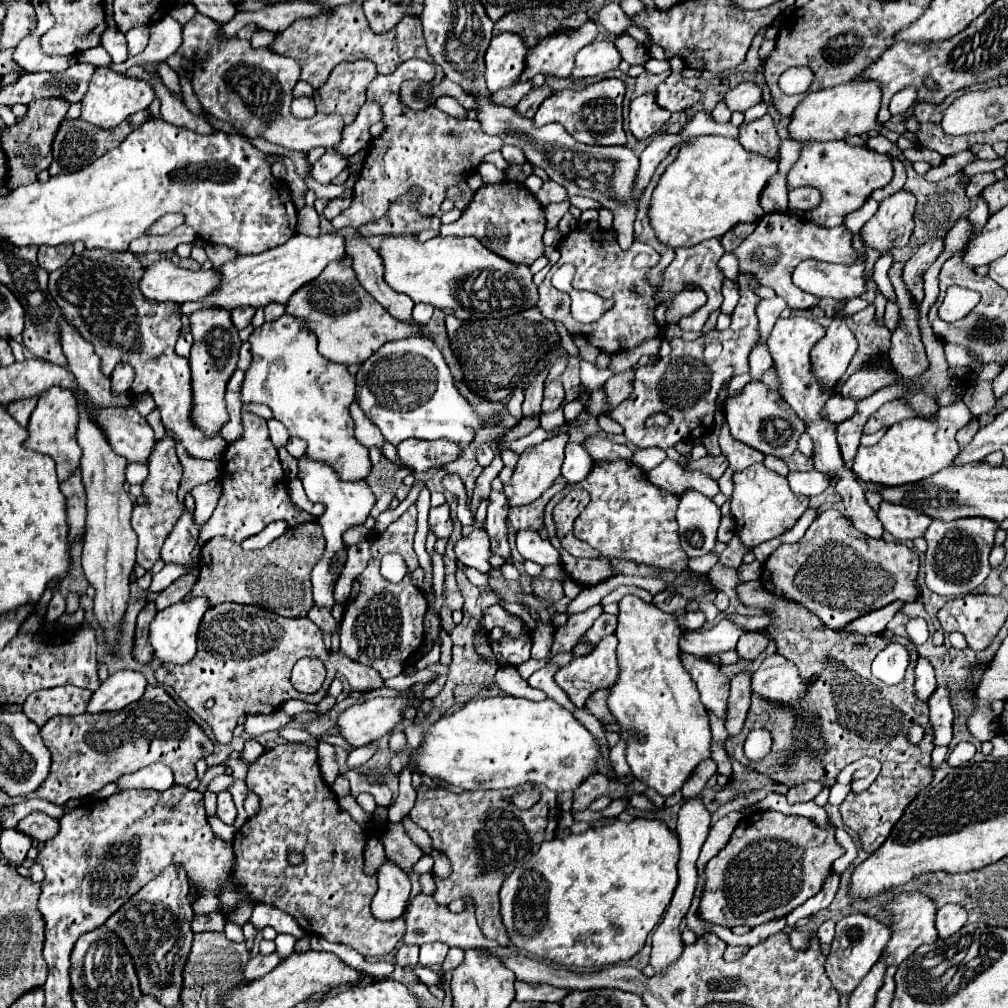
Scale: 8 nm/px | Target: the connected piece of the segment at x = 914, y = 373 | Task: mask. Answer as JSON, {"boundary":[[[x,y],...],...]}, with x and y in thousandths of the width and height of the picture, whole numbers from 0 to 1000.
{"boundary":[[[888,261],[884,265],[884,279],[890,287],[890,303],[894,311],[894,324],[886,328],[882,356],[890,370],[898,376],[910,376],[922,366],[922,356],[918,352],[918,344],[914,340],[914,330],[910,324],[910,307],[902,307],[902,291],[894,283],[894,267],[896,261]]]}

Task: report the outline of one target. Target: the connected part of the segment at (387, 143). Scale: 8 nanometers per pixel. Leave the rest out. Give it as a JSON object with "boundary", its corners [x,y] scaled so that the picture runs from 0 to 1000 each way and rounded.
{"boundary":[[[411,58],[398,63],[392,72],[374,74],[364,84],[364,100],[374,100],[378,104],[382,112],[380,122],[386,128],[368,142],[368,150],[350,186],[352,193],[348,205],[328,219],[334,229],[342,225],[354,227],[356,223],[380,215],[386,203],[394,195],[406,191],[410,184],[416,184],[420,188],[420,193],[416,197],[416,211],[434,213],[443,195],[443,188],[457,180],[463,180],[483,152],[497,148],[497,136],[483,134],[477,124],[473,124],[473,120],[453,120],[434,106],[426,106],[420,112],[414,112],[398,104],[396,89],[400,81],[410,78],[427,81],[431,76],[432,68],[428,63]]]}

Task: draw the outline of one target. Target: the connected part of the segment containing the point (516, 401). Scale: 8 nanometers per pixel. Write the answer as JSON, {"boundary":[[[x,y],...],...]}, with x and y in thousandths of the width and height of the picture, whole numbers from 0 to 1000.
{"boundary":[[[513,385],[511,388],[508,388],[503,396],[503,405],[505,410],[513,416],[518,414],[518,400],[520,398],[520,391],[518,385]]]}

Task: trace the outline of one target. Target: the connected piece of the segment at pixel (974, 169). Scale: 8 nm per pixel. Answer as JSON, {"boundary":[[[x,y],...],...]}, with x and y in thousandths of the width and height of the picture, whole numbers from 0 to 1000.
{"boundary":[[[967,158],[967,160],[963,160],[963,162],[957,166],[957,174],[965,176],[965,174],[969,174],[969,172],[973,172],[973,170],[987,170],[987,168],[995,166],[995,164],[997,164],[997,160],[995,160],[995,158],[987,158],[987,160]]]}

